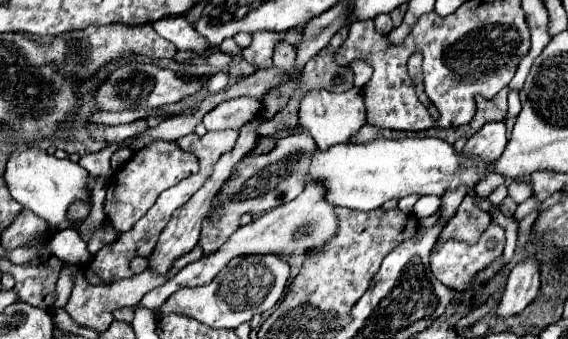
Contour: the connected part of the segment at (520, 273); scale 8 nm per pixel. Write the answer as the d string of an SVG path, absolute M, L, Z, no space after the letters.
M536 260L520 262L512 268L504 294L498 300L496 314L498 318L508 318L522 312L540 290L540 272Z

